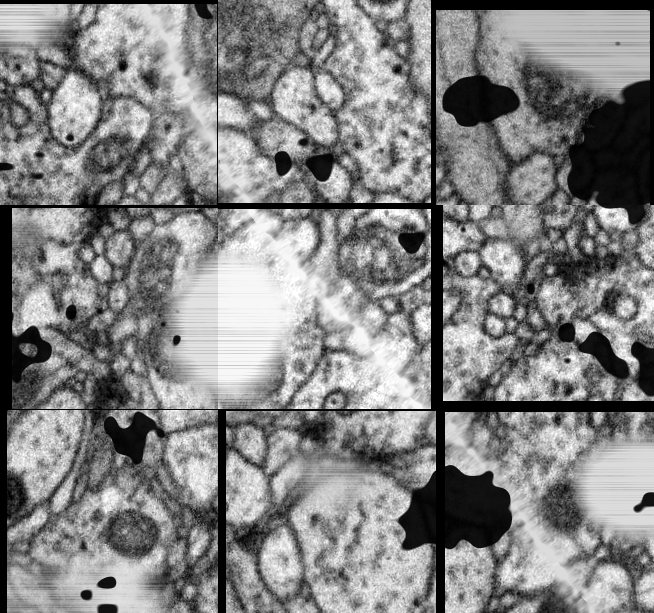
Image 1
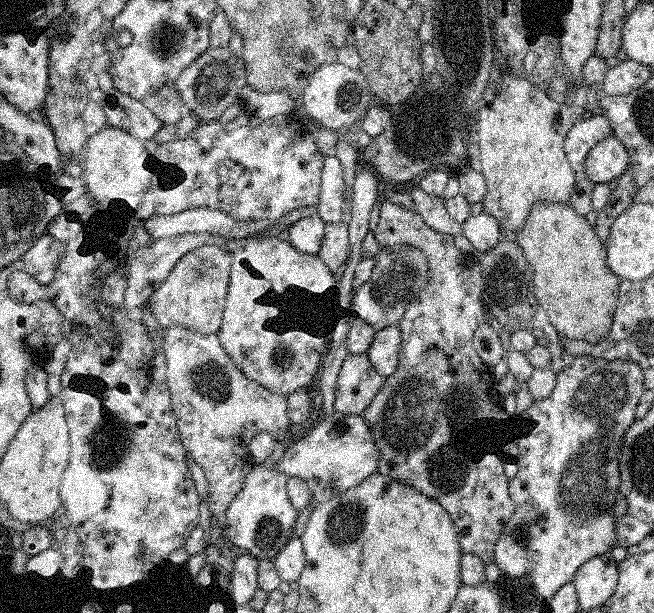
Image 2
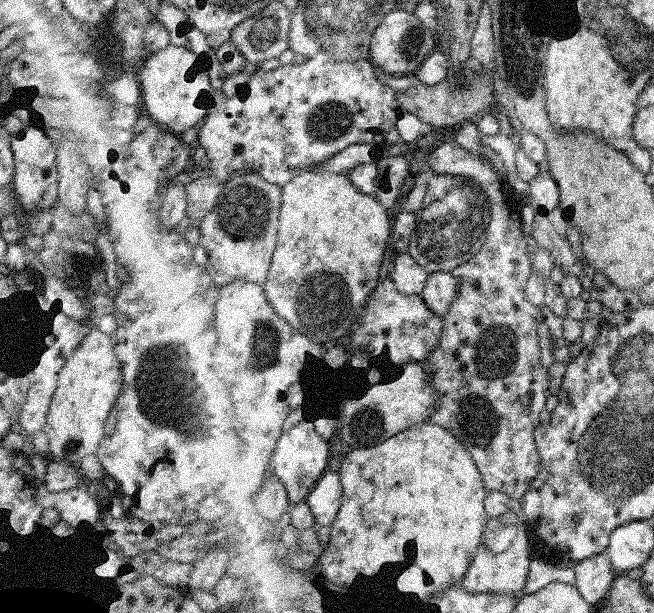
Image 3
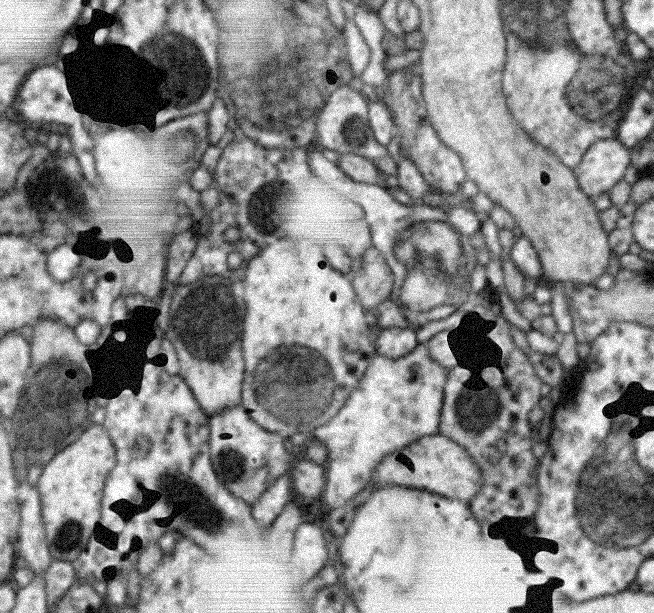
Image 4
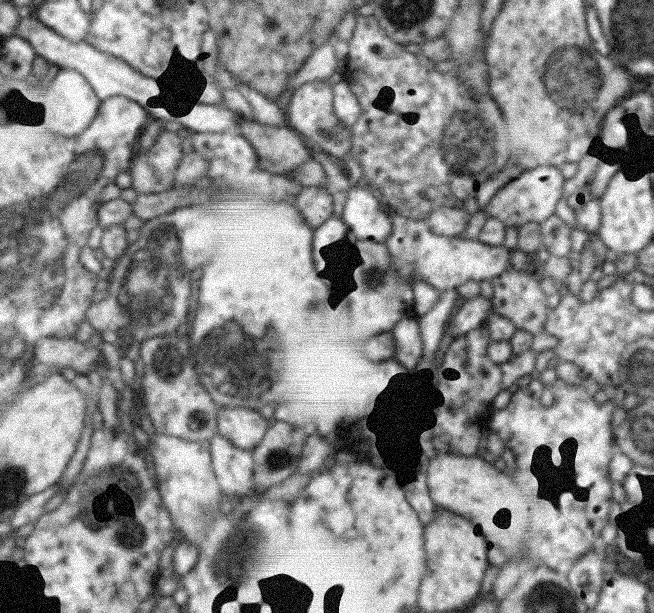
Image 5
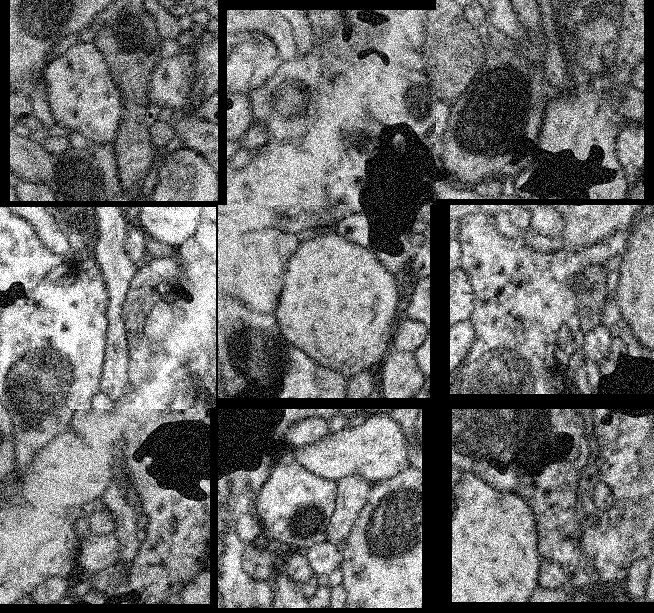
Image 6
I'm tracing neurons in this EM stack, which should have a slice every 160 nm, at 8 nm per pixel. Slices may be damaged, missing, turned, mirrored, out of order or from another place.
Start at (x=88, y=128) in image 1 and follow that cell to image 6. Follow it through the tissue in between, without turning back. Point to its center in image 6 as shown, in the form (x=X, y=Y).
(x=186, y=189)

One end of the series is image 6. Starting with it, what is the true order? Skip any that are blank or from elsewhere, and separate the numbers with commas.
6, 2, 3, 4, 1, 5

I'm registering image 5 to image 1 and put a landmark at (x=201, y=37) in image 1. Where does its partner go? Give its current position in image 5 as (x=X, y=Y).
(x=220, y=49)

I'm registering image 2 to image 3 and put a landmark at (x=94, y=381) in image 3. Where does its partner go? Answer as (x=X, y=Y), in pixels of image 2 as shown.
(x=43, y=443)

